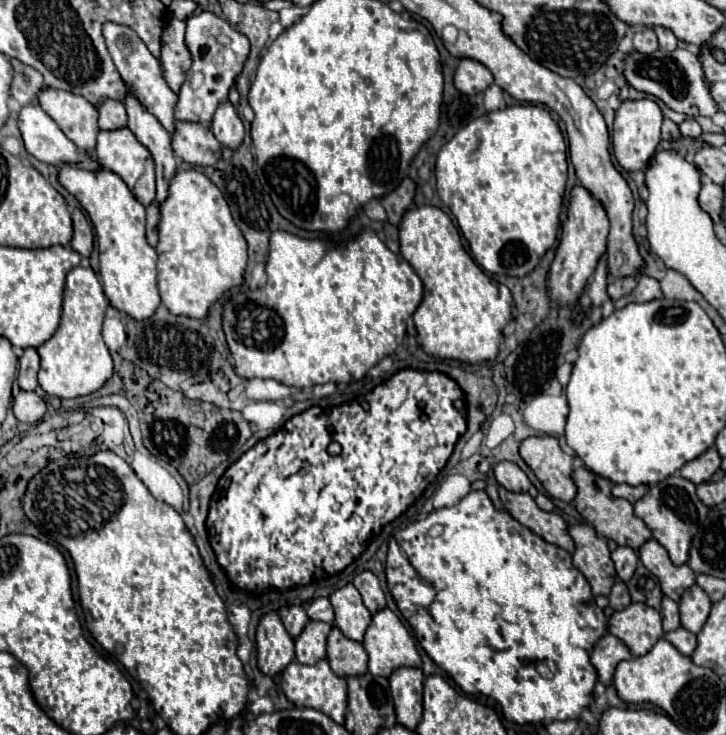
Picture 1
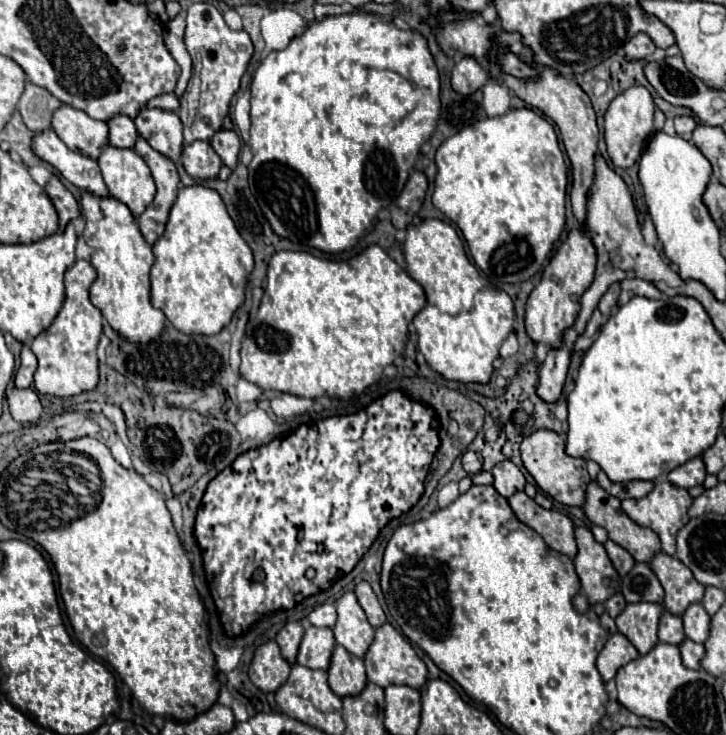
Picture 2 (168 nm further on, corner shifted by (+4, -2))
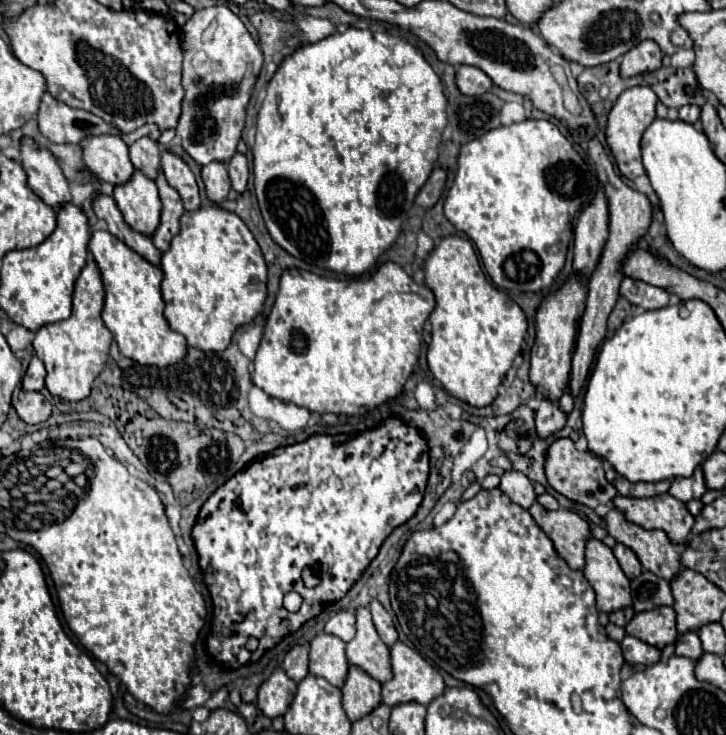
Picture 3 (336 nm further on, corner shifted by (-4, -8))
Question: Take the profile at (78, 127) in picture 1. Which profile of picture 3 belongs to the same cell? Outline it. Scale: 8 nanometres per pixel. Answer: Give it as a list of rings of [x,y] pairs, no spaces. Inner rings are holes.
[[[85,135],[79,147],[89,171],[111,185],[125,183],[135,171],[129,161],[127,143],[119,135]]]

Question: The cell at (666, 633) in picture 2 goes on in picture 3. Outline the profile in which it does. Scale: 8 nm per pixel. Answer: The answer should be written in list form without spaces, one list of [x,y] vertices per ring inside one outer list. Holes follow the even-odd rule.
[[[687,631],[687,635],[679,635],[675,641],[675,655],[683,655],[689,657],[693,661],[697,661],[701,657],[703,649],[701,649],[701,641],[699,635],[695,631]]]

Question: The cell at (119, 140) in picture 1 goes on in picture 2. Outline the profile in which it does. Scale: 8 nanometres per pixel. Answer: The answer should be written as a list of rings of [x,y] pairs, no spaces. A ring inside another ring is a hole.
[[[113,145],[103,147],[97,163],[111,197],[139,217],[155,197],[155,181],[151,181],[147,163],[135,151],[117,149]]]

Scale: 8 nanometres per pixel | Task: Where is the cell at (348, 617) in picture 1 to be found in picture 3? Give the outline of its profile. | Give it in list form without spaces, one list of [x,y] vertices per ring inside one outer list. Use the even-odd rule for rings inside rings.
[[[357,607],[355,619],[357,619],[357,633],[347,643],[347,661],[367,671],[379,683],[389,681],[391,679],[389,647],[377,635],[369,609]]]

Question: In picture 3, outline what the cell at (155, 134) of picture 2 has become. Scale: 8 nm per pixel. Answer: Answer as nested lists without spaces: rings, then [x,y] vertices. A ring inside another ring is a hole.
[[[167,147],[161,151],[161,169],[163,169],[169,185],[179,191],[187,211],[201,207],[199,189],[197,189],[197,183],[195,183],[191,169],[187,167],[187,163],[179,155],[171,153]]]

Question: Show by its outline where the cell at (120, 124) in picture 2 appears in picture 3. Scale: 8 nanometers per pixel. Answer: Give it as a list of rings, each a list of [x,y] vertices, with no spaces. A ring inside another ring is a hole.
[[[141,137],[135,143],[131,143],[129,145],[129,159],[135,165],[135,169],[143,171],[149,179],[157,177],[161,151],[159,151],[159,145],[153,139]]]

